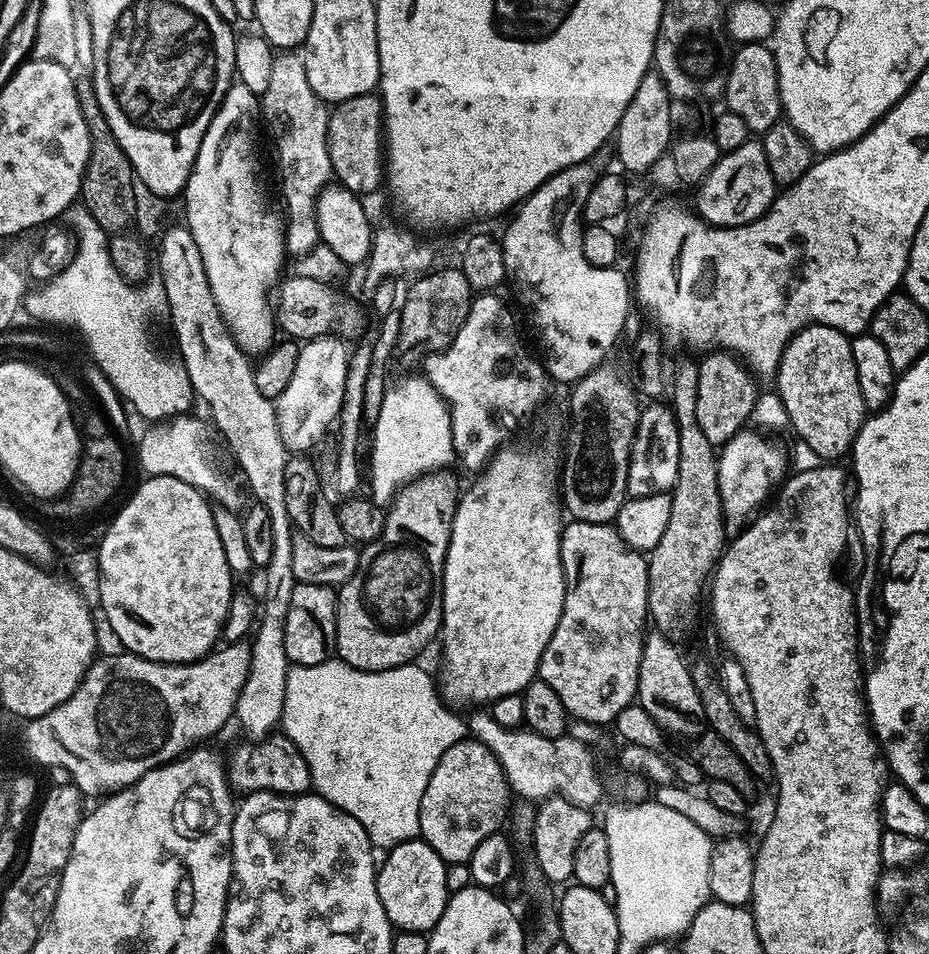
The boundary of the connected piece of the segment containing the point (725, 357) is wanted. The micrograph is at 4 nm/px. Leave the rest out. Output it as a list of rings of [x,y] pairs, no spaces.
[[[712,350],[705,356],[708,357],[699,361],[698,370],[698,426],[702,426],[702,434],[706,434],[712,444],[723,446],[735,432],[741,431],[749,423],[758,388],[752,381],[753,373],[731,351]]]

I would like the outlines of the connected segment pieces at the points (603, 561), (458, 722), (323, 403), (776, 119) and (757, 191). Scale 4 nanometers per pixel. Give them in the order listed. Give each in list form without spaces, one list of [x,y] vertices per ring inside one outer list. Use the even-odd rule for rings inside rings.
[[[572,520],[563,525],[560,534],[560,557],[562,558],[562,570],[564,571],[564,605],[562,606],[562,618],[558,618],[558,626],[546,642],[546,650],[540,659],[539,679],[546,682],[546,686],[551,686],[554,694],[562,698],[562,706],[566,706],[569,717],[577,720],[585,720],[592,726],[598,724],[611,725],[622,709],[631,705],[637,699],[636,687],[638,686],[638,674],[640,673],[640,663],[642,662],[642,650],[644,649],[644,638],[646,627],[644,620],[649,619],[648,614],[648,561],[641,553],[633,551],[628,547],[617,534],[612,524],[595,524],[594,522],[582,522]]]
[[[329,658],[314,666],[289,667],[286,678],[282,732],[306,758],[315,795],[358,818],[372,845],[380,850],[420,836],[419,807],[427,783],[442,754],[469,735],[465,717],[455,716],[440,701],[431,674],[418,665],[413,662],[367,672],[351,668],[342,659]]]
[[[335,334],[319,336],[300,344],[294,378],[290,378],[290,386],[286,386],[284,393],[274,402],[279,436],[289,453],[309,453],[309,449],[321,440],[330,424],[339,419],[349,353],[349,345],[344,345]]]
[[[744,42],[735,49],[732,69],[722,97],[727,111],[738,114],[748,127],[749,133],[763,134],[781,123],[782,109],[778,90],[778,70],[771,47],[764,42]]]
[[[749,138],[742,146],[738,146],[738,150],[723,153],[720,161],[700,181],[695,192],[695,215],[709,226],[737,228],[757,220],[767,212],[778,195],[778,185],[770,170],[770,162],[766,162],[763,143],[759,139]]]

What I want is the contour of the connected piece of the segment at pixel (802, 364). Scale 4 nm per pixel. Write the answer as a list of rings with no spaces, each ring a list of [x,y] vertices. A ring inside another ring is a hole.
[[[809,324],[793,336],[784,347],[783,356],[777,368],[776,392],[786,408],[788,423],[802,441],[822,460],[835,460],[849,453],[857,433],[866,419],[868,409],[865,406],[858,384],[858,374],[852,356],[851,339],[844,333],[825,324]]]

